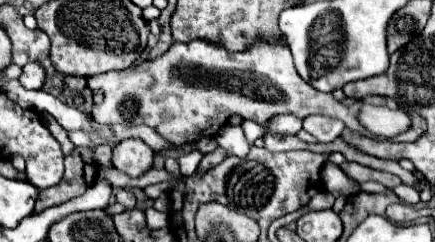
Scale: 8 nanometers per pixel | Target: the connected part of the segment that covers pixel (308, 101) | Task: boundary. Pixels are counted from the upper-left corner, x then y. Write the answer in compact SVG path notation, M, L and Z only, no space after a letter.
M193 40L187 44L171 44L171 48L159 56L153 62L143 62L137 66L129 66L125 70L111 70L101 76L95 76L89 80L89 86L101 86L105 100L99 106L93 106L97 110L97 122L99 124L121 124L121 126L139 126L145 124L153 128L163 140L171 144L185 144L191 140L199 140L207 134L217 134L219 128L223 128L231 114L241 114L245 120L253 122L267 122L275 114L293 114L297 118L307 118L311 114L323 114L329 118L337 118L345 122L345 126L351 126L351 130L367 132L359 120L355 118L363 104L373 106L391 106L395 108L395 100L383 98L383 96L365 96L357 100L353 106L343 106L339 100L333 98L333 94L317 92L313 86L307 86L303 78L299 78L291 52L281 42L267 42L267 40L255 40L247 50L243 52L229 52L221 44L207 42L207 40Z

